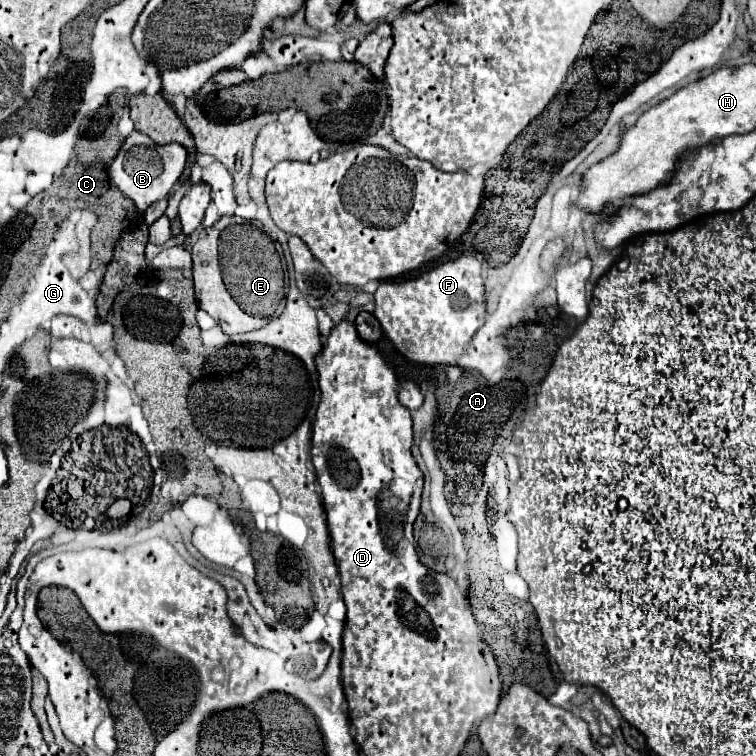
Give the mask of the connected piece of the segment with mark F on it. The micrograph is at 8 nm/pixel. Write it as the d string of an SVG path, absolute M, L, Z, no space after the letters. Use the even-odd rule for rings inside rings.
M463 254L457 260L449 260L425 271L419 278L393 284L383 282L375 292L373 314L379 320L385 336L411 362L427 366L457 362L471 336L483 326L485 318L485 288L477 258ZM393 284L397 284L397 294Z

